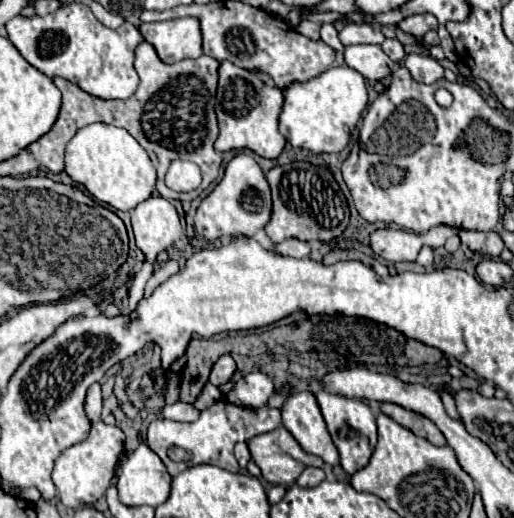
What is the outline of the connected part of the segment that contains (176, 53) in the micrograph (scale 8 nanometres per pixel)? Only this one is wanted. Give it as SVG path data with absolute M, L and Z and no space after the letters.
M193 17L141 23L139 27L143 39L151 43L163 63L177 63L187 57L199 57L201 51L201 31L199 21Z

